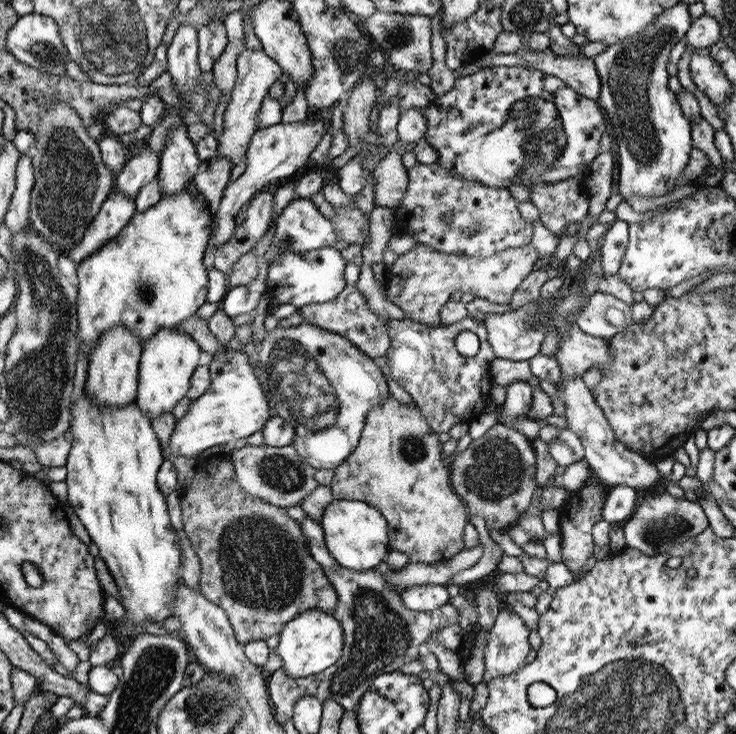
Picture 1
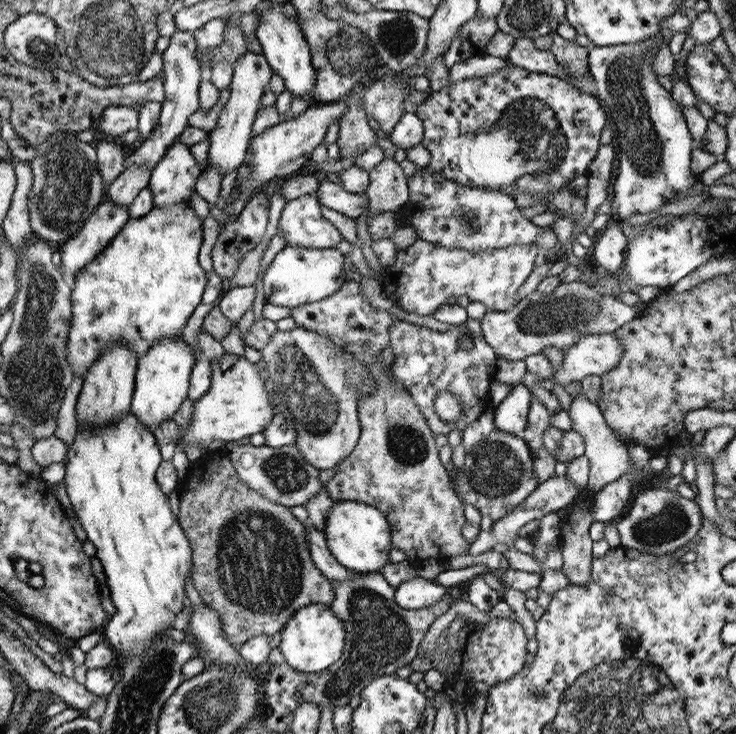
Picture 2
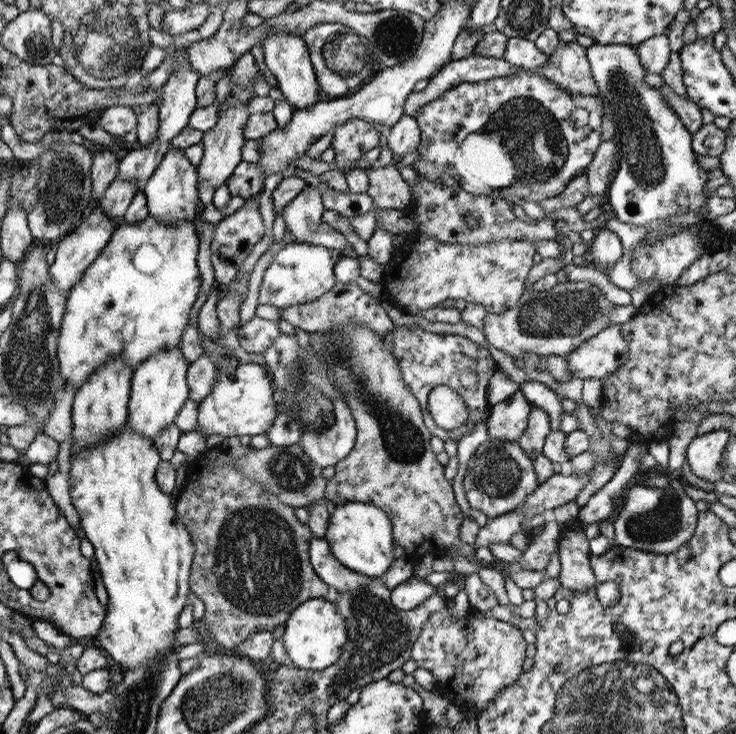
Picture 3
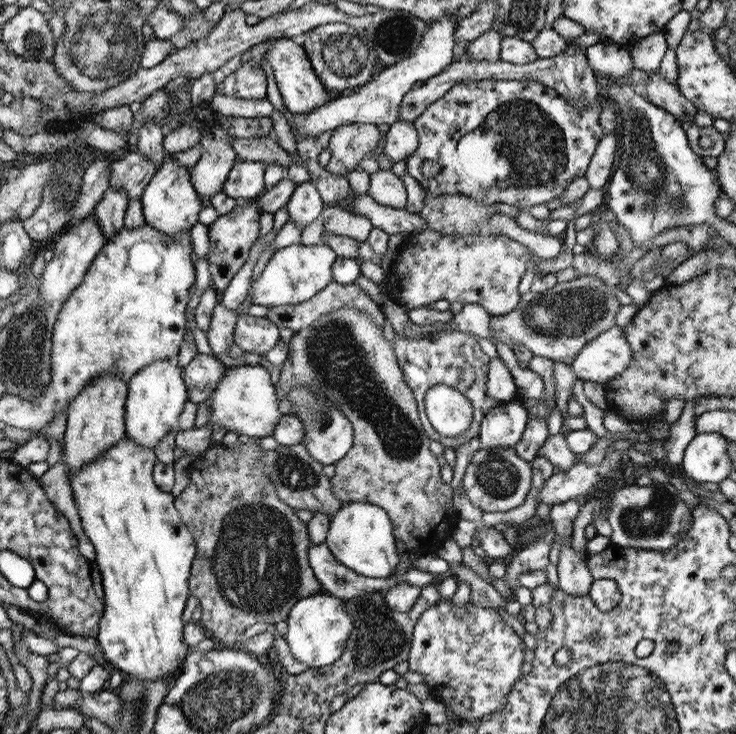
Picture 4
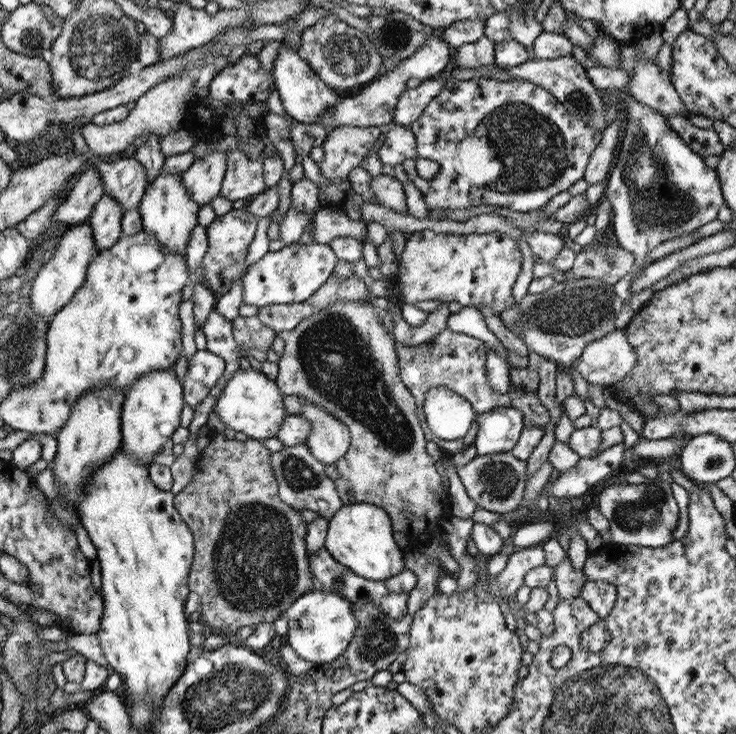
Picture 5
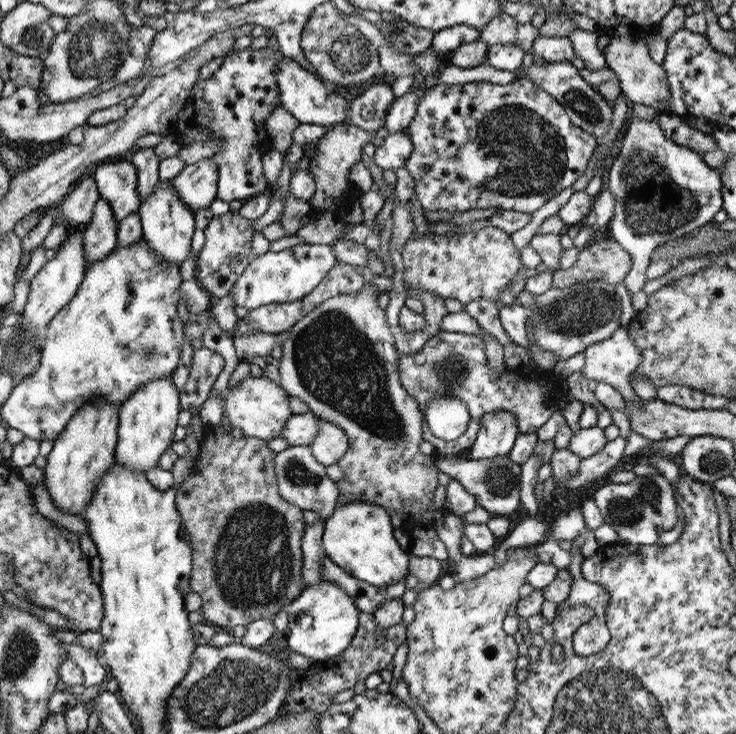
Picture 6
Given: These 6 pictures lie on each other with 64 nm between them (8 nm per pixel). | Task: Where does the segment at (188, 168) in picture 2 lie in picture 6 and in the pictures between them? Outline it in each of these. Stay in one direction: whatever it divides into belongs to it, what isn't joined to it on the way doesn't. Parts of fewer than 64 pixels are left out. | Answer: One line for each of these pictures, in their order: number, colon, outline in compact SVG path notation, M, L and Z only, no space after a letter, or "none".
3: M171 148L163 154L159 166L149 176L147 184L143 186L143 196L147 202L147 214L155 222L163 226L181 226L183 222L193 222L197 212L197 172L195 166L191 166L185 160L185 154L181 148Z
4: M169 152L163 158L163 164L159 166L159 170L155 170L153 178L145 186L139 202L141 202L145 226L161 232L163 236L167 236L171 240L177 240L179 236L187 234L199 222L199 212L203 210L201 198L197 198L197 194L189 182L187 166L177 166L173 160L173 154L169 154Z
5: M159 174L147 188L145 194L141 198L141 202L137 204L137 212L141 218L141 226L143 232L153 236L155 242L171 254L183 256L187 252L187 244L189 244L189 236L193 232L193 228L197 226L197 212L201 208L189 200L185 186L181 184L181 174Z
6: M157 182L153 194L143 204L139 204L137 214L141 220L145 246L161 260L181 266L183 260L189 258L191 236L195 232L195 212L191 212L191 208L183 204L183 200L179 200L179 196L173 192L169 182Z

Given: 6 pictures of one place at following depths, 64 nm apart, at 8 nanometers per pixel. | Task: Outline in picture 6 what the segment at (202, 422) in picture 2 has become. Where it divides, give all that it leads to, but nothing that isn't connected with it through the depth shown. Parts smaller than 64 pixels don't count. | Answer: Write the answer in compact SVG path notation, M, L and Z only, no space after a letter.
M247 376L243 382L239 382L233 390L227 392L223 398L223 414L231 422L231 428L243 430L243 436L259 438L259 440L273 440L281 434L285 422L293 416L287 406L287 392L285 388L273 384L267 378L251 378Z

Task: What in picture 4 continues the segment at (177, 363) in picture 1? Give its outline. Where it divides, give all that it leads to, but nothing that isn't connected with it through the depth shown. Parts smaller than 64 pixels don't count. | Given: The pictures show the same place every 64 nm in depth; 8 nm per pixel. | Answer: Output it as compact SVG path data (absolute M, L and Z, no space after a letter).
M177 356L145 366L127 382L125 436L131 438L137 448L153 450L159 440L179 430L179 414L183 412L185 402L187 388L183 382L183 370L177 364Z

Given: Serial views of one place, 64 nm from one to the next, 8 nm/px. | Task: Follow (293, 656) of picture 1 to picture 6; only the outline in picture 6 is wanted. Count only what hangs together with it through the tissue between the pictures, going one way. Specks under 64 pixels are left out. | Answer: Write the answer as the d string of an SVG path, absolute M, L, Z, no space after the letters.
M317 582L307 586L289 606L285 606L285 614L289 618L289 628L285 630L285 644L291 652L309 658L311 662L331 662L339 658L339 654L349 646L357 628L359 628L359 608L353 604L353 598L345 594L345 590L333 582Z

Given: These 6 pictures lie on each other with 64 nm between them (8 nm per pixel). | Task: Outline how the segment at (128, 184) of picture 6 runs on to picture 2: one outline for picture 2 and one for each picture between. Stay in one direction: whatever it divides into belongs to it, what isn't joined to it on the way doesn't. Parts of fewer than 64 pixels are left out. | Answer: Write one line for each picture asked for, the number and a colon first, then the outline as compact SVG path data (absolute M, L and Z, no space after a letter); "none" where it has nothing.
2: M175 30L171 36L169 46L163 50L163 92L165 100L161 102L161 114L159 114L159 124L157 128L149 134L149 138L143 140L143 144L125 160L125 170L129 166L149 166L153 170L165 152L171 148L171 144L179 138L179 134L189 126L187 118L199 110L199 60L197 60L197 42L191 36L189 30Z
3: M177 46L171 48L169 54L165 58L177 60L177 68L173 74L169 74L169 78L165 80L165 84L159 88L159 96L161 96L161 104L159 104L159 136L153 144L141 146L139 150L133 150L129 154L125 154L117 166L117 180L127 180L127 182L135 182L137 184L137 192L143 192L143 186L147 184L149 176L153 174L153 170L159 166L163 154L167 150L171 150L171 138L175 134L179 134L187 122L189 122L189 114L197 108L197 94L195 94L195 86L199 82L199 72L195 72L189 62L187 62L187 48L189 46Z
4: M131 150L121 160L109 164L109 188L127 194L127 200L139 200L145 186L153 178L157 166L147 156Z
5: M131 154L117 162L101 162L97 158L91 168L101 180L103 196L113 198L123 212L137 208L145 194L147 178L143 166L139 166L139 162L135 162Z

